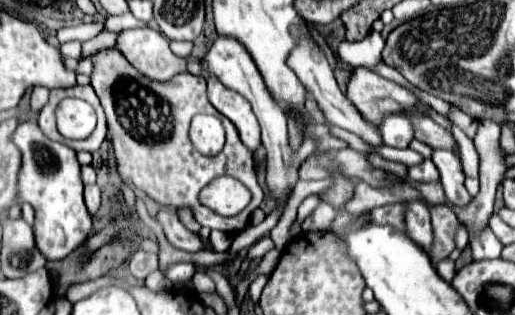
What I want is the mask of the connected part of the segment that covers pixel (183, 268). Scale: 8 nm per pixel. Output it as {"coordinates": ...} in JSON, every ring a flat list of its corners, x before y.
{"coordinates":[[180,262,180,264,170,266,168,272,166,272,166,276,168,276,168,280,172,280,172,282,186,282,186,280,190,280,190,278,194,276,194,272,196,272,196,266,194,266,194,264,190,264,190,262]]}

